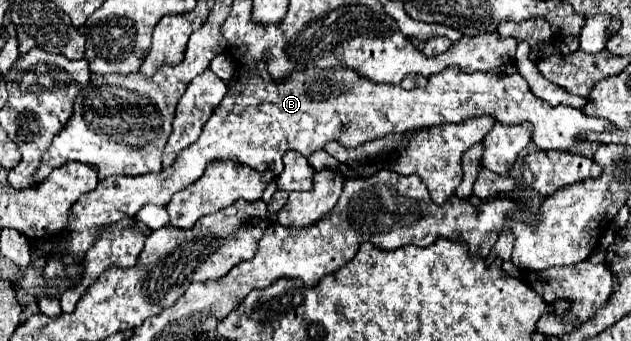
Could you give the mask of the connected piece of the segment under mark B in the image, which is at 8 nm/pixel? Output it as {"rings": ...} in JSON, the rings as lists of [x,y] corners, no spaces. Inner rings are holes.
{"rings":[[[264,59],[252,69],[244,65],[232,75],[230,81],[226,81],[228,93],[224,95],[224,101],[220,101],[220,105],[212,111],[212,117],[206,121],[198,141],[184,149],[170,169],[140,177],[120,175],[98,181],[98,187],[90,193],[84,193],[84,197],[80,197],[80,201],[76,201],[72,207],[72,213],[68,215],[68,229],[30,245],[34,253],[40,253],[46,261],[50,261],[56,255],[56,243],[64,243],[64,249],[58,253],[66,267],[64,281],[60,281],[60,277],[46,279],[44,269],[34,269],[30,261],[26,269],[20,269],[18,285],[22,285],[32,297],[60,297],[62,291],[72,289],[84,275],[80,265],[86,257],[86,251],[106,227],[118,223],[124,217],[136,217],[136,213],[148,203],[166,207],[172,195],[198,181],[204,173],[204,167],[214,159],[238,159],[256,171],[272,171],[278,175],[282,171],[282,155],[286,151],[298,151],[308,157],[310,153],[320,151],[326,141],[338,141],[344,147],[358,147],[390,133],[406,133],[442,123],[460,123],[468,117],[480,115],[492,115],[496,121],[506,125],[518,125],[522,121],[532,123],[532,141],[544,151],[566,151],[570,145],[580,143],[578,135],[588,131],[604,131],[604,119],[588,117],[580,109],[568,105],[548,105],[530,91],[520,73],[510,71],[516,71],[512,63],[496,67],[488,73],[462,73],[452,65],[450,69],[432,75],[426,87],[406,91],[400,85],[376,85],[352,69],[306,69],[294,71],[282,81],[274,81],[266,71]]]}

